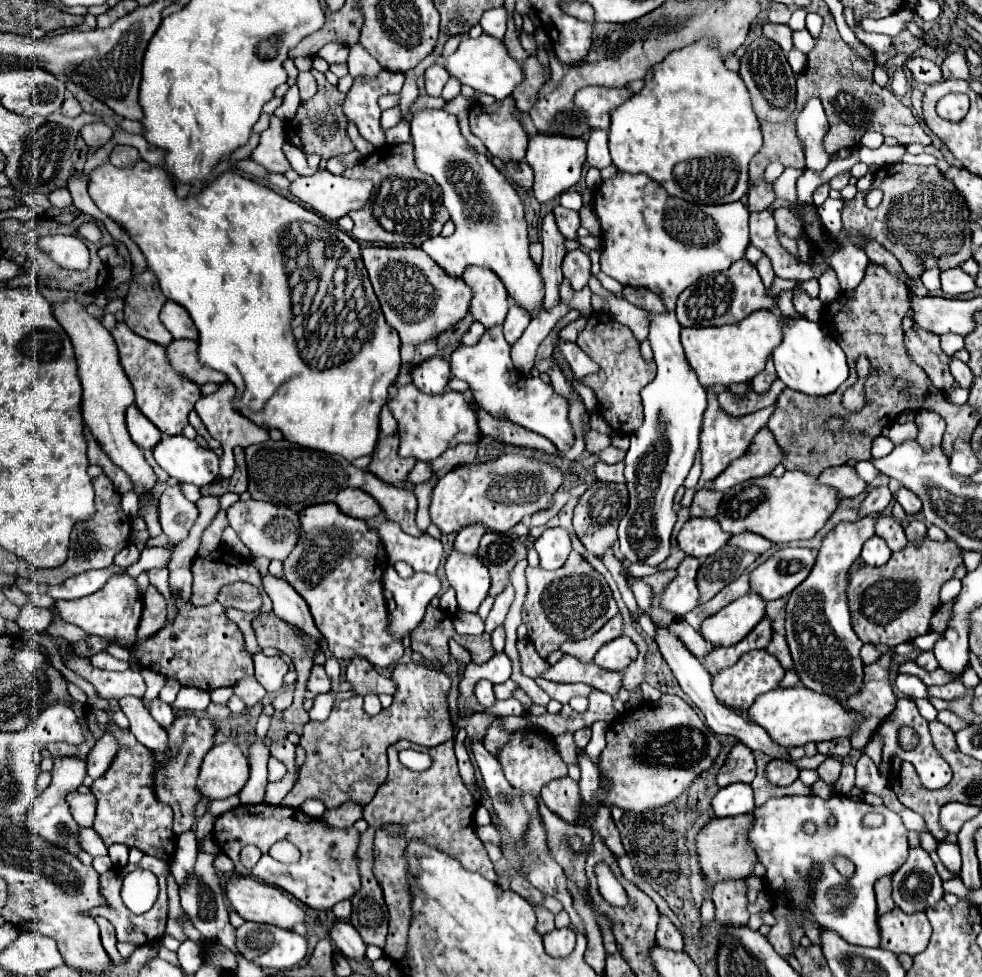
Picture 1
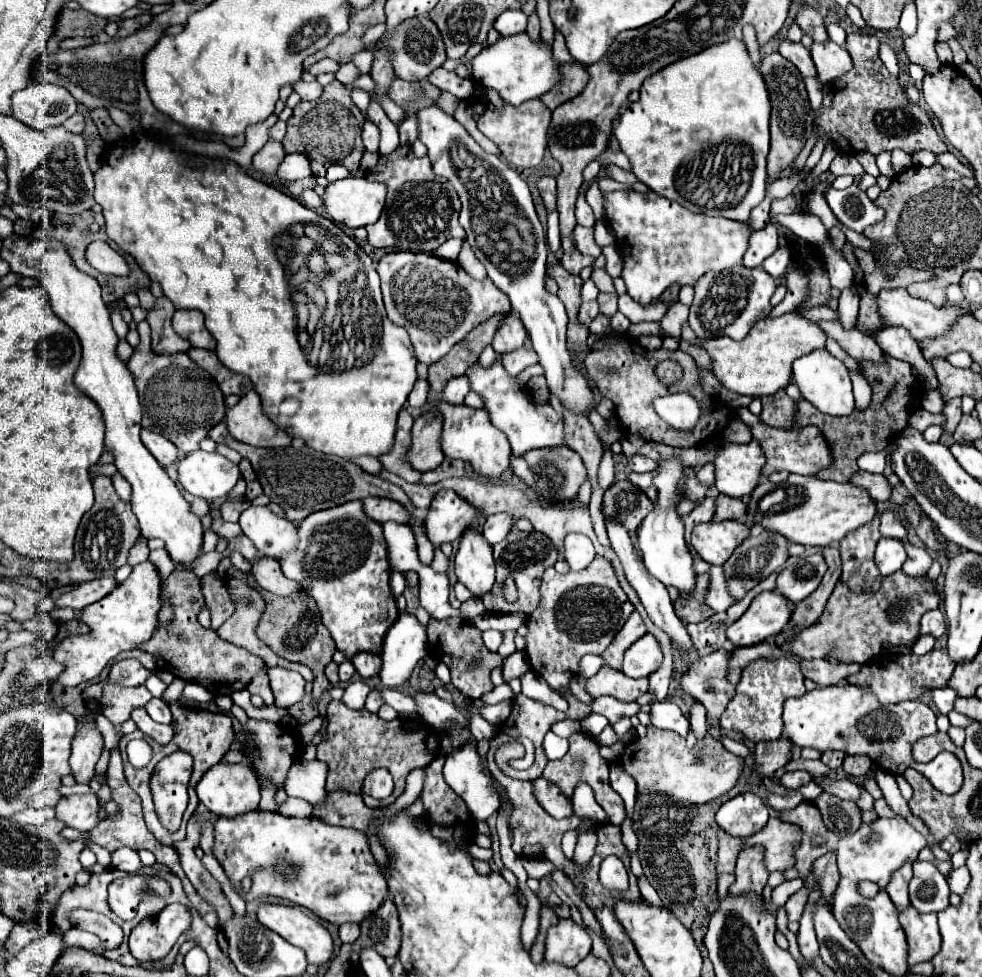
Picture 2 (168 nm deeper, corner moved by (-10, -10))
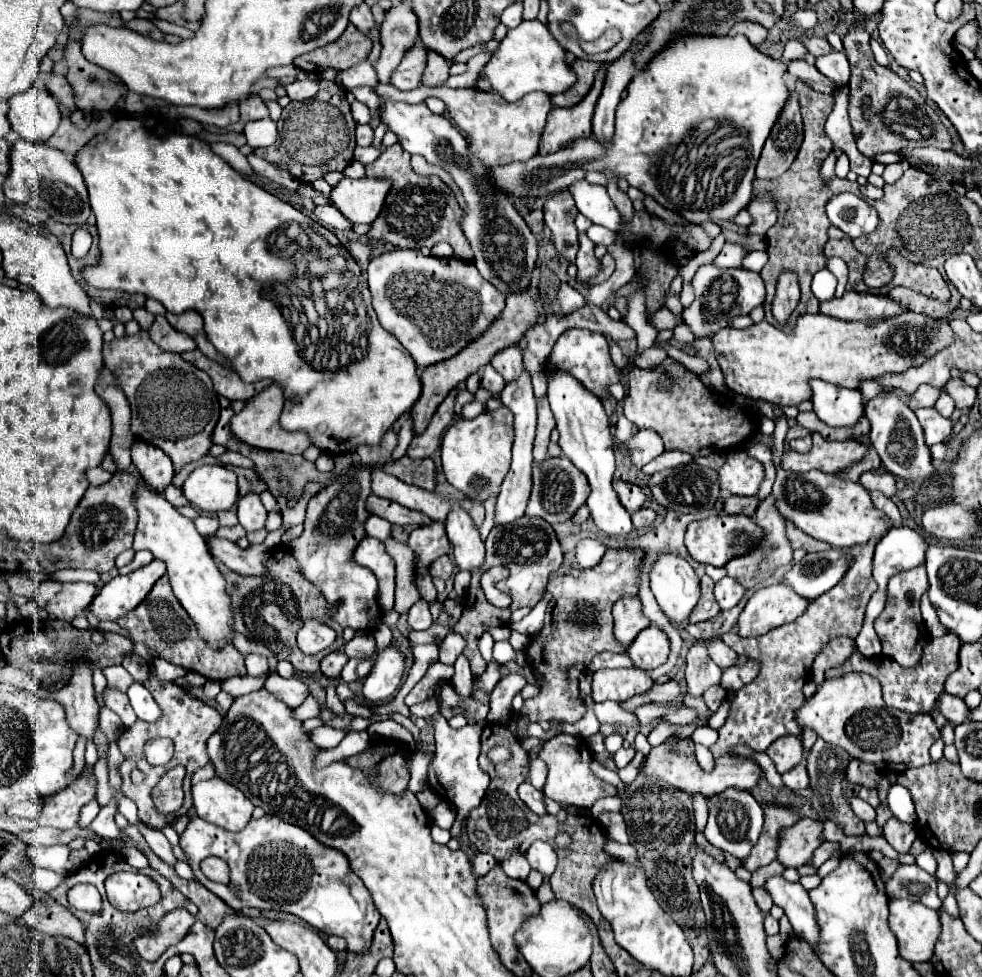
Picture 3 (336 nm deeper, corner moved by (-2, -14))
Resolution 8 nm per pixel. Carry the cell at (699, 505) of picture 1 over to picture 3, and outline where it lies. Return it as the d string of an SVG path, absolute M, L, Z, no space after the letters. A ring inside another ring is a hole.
M730 496L724 500L724 512L726 514L744 514L744 516L752 516L754 510L758 506L758 498L754 496Z

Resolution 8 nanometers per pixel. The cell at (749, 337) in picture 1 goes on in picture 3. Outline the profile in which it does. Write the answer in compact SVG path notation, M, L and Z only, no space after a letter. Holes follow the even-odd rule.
M904 312L896 320L884 320L874 326L834 320L824 314L804 314L792 328L776 328L762 320L746 330L720 330L712 338L726 386L746 398L762 398L780 406L796 406L802 400L810 400L810 378L856 388L864 378L880 378L886 372L904 372L920 366L948 342L952 342L952 330L948 330L946 320L924 318L916 312Z

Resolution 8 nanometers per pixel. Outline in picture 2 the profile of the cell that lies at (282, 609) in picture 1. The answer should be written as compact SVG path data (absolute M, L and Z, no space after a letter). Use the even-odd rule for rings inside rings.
M260 556L256 558L254 562L250 562L252 566L252 576L256 578L258 586L272 592L272 594L278 594L278 596L290 596L294 592L300 590L300 586L296 582L292 582L290 578L286 578L280 570L280 562L274 560L274 558L268 558L268 556Z

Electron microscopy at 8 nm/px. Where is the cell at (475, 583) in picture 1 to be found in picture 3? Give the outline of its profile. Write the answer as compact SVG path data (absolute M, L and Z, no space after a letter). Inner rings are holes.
M454 508L446 518L446 534L454 550L454 562L458 570L480 570L484 564L484 542L480 540L478 528L472 518L462 510Z

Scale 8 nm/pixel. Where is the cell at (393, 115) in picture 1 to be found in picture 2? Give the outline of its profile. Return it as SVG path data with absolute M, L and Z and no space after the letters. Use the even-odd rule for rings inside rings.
M382 96L382 100L380 100L380 106L384 108L384 112L386 112L386 116L392 120L392 122L396 122L396 124L400 124L402 120L404 120L404 112L402 112L402 108L398 108L390 98L386 98L386 96Z

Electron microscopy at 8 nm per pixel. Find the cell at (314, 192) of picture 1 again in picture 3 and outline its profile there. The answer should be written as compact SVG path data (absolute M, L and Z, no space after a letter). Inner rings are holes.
M342 178L330 192L330 202L352 224L372 224L390 190L388 180Z

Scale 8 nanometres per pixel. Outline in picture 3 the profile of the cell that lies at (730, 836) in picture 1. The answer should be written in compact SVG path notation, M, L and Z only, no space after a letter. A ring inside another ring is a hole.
M802 818L794 826L780 830L776 860L784 868L798 868L806 864L812 852L822 844L822 822Z

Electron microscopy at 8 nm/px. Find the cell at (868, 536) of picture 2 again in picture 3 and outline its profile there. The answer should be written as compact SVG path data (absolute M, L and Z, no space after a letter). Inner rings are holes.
M870 538L866 544L848 548L850 566L844 578L832 590L812 600L806 612L798 616L792 624L784 624L776 630L770 630L760 638L738 638L734 631L722 635L724 643L738 655L745 654L749 660L758 660L762 668L754 682L746 684L736 692L736 698L730 706L730 714L724 726L718 730L718 740L710 746L710 752L714 756L724 756L734 744L746 744L756 752L764 752L776 738L802 732L800 726L796 726L794 712L806 702L802 686L810 678L810 666L814 656L826 642L836 636L858 636L866 604L878 588L872 578L872 554L876 542L876 538Z

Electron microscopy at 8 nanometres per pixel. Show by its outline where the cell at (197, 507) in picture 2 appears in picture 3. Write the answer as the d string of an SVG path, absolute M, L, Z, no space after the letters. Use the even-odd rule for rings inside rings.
M168 486L168 488L164 490L164 496L166 496L166 500L168 500L172 506L188 506L188 504L190 504L190 502L184 498L182 490L176 488L176 486Z

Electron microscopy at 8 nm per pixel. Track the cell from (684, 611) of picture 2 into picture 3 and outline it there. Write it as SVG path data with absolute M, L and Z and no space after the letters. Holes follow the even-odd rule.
M702 576L700 578L700 588L702 588L702 596L700 596L700 602L696 604L696 608L692 610L692 614L688 616L688 624L710 620L712 616L716 616L720 612L720 608L716 606L716 600L714 600L714 594L712 594L712 588L714 588L712 578Z

